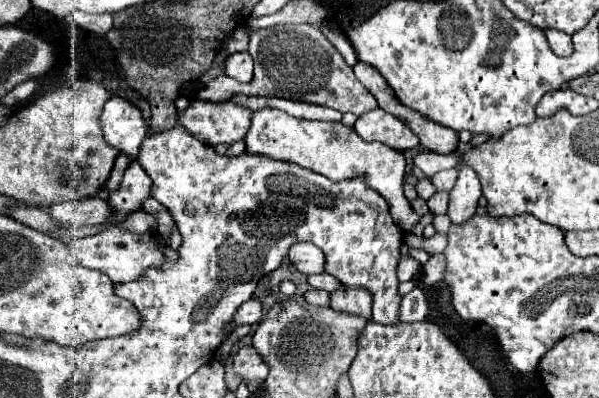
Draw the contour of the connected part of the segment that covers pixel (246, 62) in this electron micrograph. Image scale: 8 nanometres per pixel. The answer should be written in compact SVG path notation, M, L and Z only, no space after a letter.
M247 52L231 54L225 62L225 74L239 80L239 82L251 82L251 78L253 78L253 58Z

